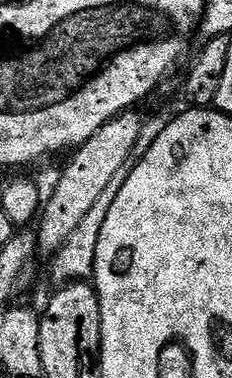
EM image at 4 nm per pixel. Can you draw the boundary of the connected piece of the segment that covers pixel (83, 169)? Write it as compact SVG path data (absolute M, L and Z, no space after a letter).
M136 111L118 114L112 121L98 127L98 131L94 131L94 135L90 135L90 139L86 139L86 143L82 143L80 148L69 156L72 158L69 159L68 166L61 171L52 194L49 197L47 194L38 218L37 248L41 252L55 254L81 226L82 219L89 214L102 191L109 185L110 179L130 156L130 151L138 140L138 133L144 126L144 121L138 114Z

